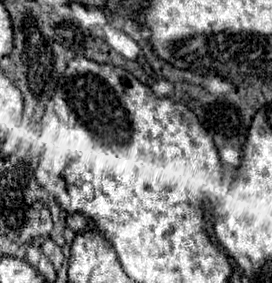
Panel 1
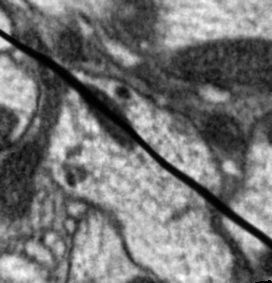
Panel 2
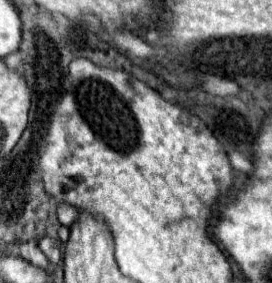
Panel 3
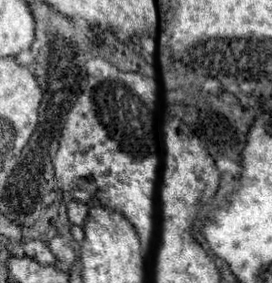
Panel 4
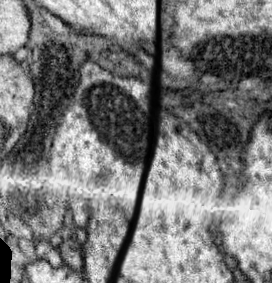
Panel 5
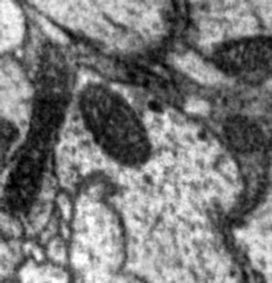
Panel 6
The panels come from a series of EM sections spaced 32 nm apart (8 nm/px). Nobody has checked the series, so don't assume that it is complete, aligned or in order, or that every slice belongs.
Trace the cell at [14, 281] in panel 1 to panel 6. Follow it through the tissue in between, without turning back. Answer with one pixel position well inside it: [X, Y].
[43, 282]

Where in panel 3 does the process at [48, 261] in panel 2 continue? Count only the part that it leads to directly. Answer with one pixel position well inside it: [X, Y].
[31, 253]

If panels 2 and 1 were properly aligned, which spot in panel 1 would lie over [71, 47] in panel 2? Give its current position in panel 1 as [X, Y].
[74, 37]

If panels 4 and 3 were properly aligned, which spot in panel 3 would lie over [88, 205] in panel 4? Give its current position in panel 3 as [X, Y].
[76, 205]

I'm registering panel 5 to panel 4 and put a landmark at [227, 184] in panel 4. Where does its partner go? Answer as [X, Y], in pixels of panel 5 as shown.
[227, 182]

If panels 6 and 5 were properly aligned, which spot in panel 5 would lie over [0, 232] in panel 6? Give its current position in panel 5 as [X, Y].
[11, 231]

